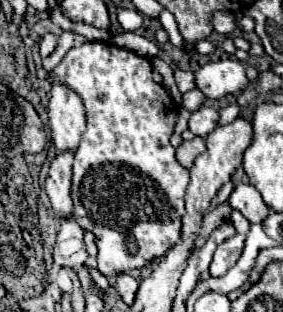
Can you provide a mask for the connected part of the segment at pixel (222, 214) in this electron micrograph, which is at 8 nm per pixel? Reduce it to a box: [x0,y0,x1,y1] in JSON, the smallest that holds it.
[196,205,232,249]

